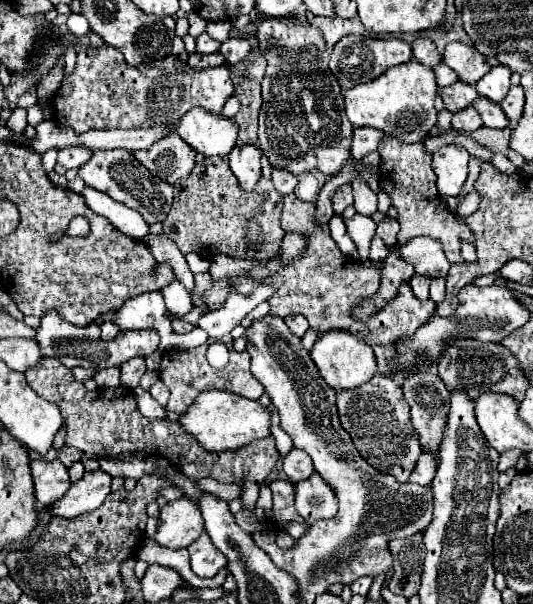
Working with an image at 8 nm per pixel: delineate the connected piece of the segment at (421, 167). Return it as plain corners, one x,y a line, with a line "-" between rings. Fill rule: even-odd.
384,136
378,144
380,152
380,190
390,196
392,206
398,210
398,246
404,246
410,238
416,236
430,236
442,242
444,254
450,264
464,264
460,244
470,242
474,244
474,234
470,226
456,218
456,214
444,210
440,206
440,194
434,186
434,172
430,168
432,154
424,148
424,140
418,144
402,144
394,136

